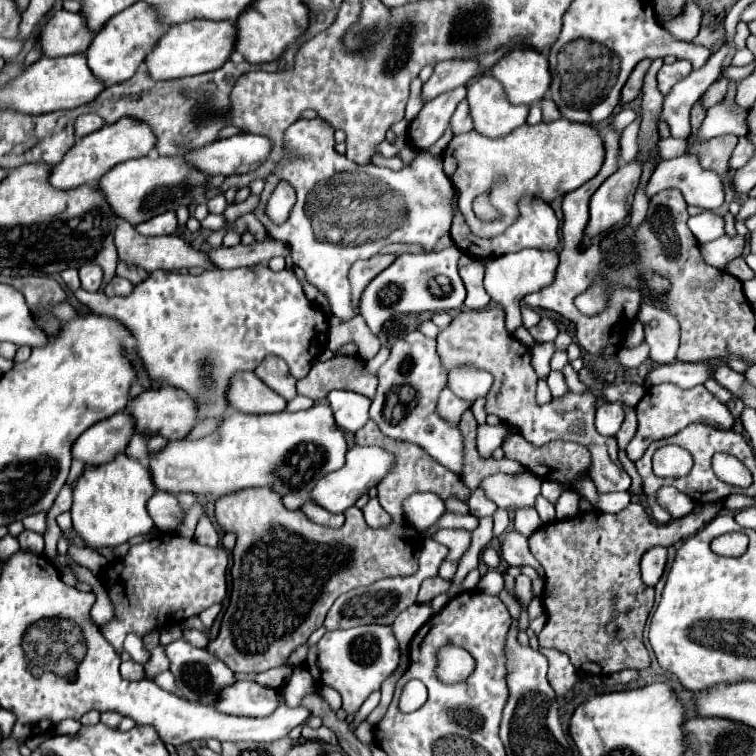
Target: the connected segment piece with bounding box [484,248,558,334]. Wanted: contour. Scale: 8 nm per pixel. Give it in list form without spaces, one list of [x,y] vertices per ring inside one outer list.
[[[522,250],[512,252],[506,256],[498,256],[486,262],[486,278],[484,288],[490,294],[490,298],[504,306],[506,310],[506,328],[514,334],[522,326],[522,314],[520,314],[520,300],[536,290],[542,290],[546,284],[552,284],[554,272],[558,266],[558,254],[550,250]]]

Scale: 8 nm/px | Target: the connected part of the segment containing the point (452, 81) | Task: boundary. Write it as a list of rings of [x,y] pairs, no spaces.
[[[448,60],[436,64],[434,74],[422,86],[422,102],[430,102],[442,92],[454,90],[458,86],[466,86],[474,76],[480,76],[482,70],[478,60]]]

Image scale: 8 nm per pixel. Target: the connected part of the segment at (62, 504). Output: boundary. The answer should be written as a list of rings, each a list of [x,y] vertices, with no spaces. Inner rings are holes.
[[[64,484],[64,488],[60,490],[60,494],[58,494],[56,502],[54,502],[54,504],[52,504],[52,508],[48,510],[48,522],[50,522],[50,524],[54,524],[56,516],[58,516],[58,514],[62,514],[62,512],[68,512],[68,510],[70,510],[70,506],[72,506],[72,486],[70,486],[70,484]]]

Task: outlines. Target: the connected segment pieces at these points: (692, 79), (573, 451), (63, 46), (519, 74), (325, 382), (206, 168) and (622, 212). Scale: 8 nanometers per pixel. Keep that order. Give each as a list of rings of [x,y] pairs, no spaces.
[[[722,44],[720,50],[712,54],[710,60],[700,70],[694,70],[690,76],[680,80],[664,96],[664,104],[656,122],[666,122],[674,138],[686,138],[690,134],[690,110],[708,90],[708,86],[718,80],[722,62],[728,52],[730,52],[728,44]]]
[[[510,434],[504,444],[502,450],[506,452],[506,458],[520,462],[526,470],[530,470],[534,476],[538,476],[540,480],[552,480],[560,482],[560,484],[574,484],[582,474],[586,474],[590,470],[590,452],[586,448],[582,448],[576,442],[550,442],[542,448],[536,448],[532,444],[528,444],[520,434]]]
[[[58,10],[48,20],[48,24],[42,30],[40,48],[42,48],[44,56],[70,56],[70,54],[80,54],[80,52],[86,52],[88,50],[88,46],[92,42],[92,36],[94,36],[94,32],[90,32],[90,28],[86,24],[84,12],[72,14],[72,12],[66,12],[66,10]]]
[[[514,48],[492,68],[492,76],[504,84],[512,104],[538,104],[550,90],[550,66],[544,54],[532,48]]]
[[[338,354],[326,362],[316,364],[302,380],[296,382],[298,394],[308,396],[312,400],[322,400],[330,390],[352,390],[362,396],[374,398],[378,378],[364,368],[364,360],[360,356],[344,356]]]
[[[238,134],[198,148],[198,152],[192,150],[184,158],[208,176],[232,176],[256,170],[266,162],[270,150],[270,138],[256,134]]]
[[[630,162],[626,166],[620,166],[618,172],[614,172],[610,180],[606,180],[594,192],[590,200],[590,220],[586,226],[586,236],[602,236],[628,216],[630,194],[636,192],[640,174],[642,166],[638,162]]]

